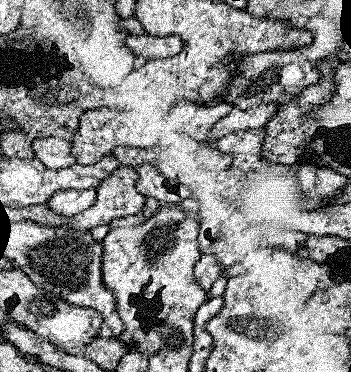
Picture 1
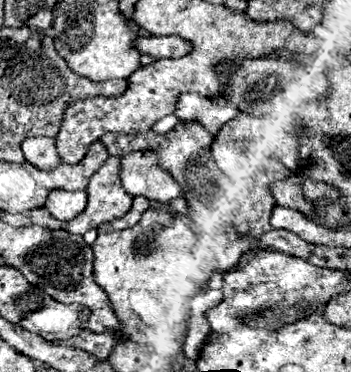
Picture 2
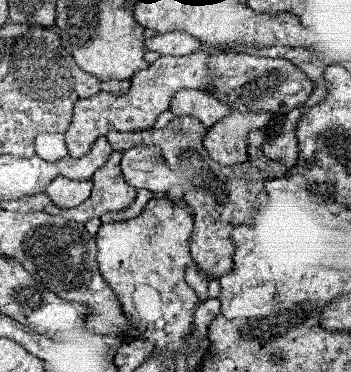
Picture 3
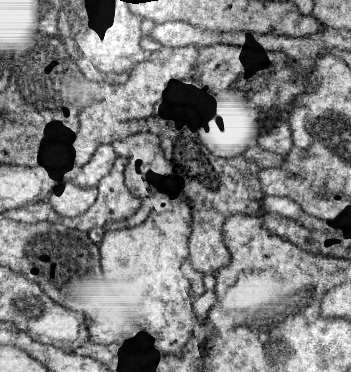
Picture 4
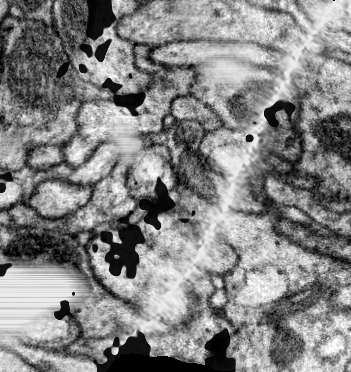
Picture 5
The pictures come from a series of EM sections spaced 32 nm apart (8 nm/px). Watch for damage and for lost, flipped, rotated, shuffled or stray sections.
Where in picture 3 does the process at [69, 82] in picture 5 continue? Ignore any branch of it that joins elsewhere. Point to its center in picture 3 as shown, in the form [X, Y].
[43, 84]

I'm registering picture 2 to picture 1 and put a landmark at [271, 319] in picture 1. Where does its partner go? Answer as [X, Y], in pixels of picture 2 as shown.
[270, 312]

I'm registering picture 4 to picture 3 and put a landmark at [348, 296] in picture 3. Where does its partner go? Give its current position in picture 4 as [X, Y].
[344, 287]

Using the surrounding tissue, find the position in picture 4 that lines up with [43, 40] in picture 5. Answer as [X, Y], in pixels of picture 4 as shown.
[48, 49]

